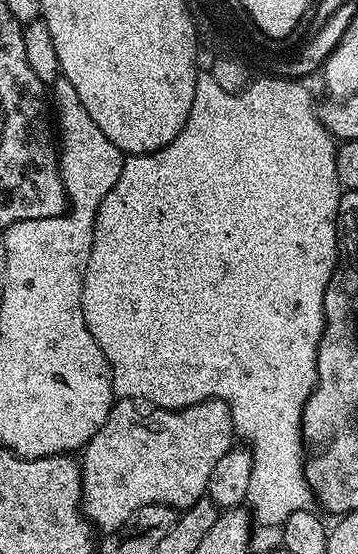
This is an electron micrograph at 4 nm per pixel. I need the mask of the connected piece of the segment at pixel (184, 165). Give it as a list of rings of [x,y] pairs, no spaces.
[[[204,70],[197,75],[192,109],[188,115],[186,126],[182,126],[178,138],[174,138],[174,142],[162,146],[162,150],[158,150],[157,152],[142,154],[141,156],[128,156],[122,166],[122,174],[114,177],[111,181],[112,189],[101,198],[100,205],[95,205],[94,208],[94,242],[90,250],[90,262],[86,266],[84,285],[82,286],[82,314],[86,318],[86,326],[90,330],[90,334],[94,334],[94,338],[98,342],[102,354],[108,359],[108,365],[112,371],[113,393],[125,400],[144,400],[146,403],[153,404],[159,408],[170,408],[173,410],[177,408],[189,408],[203,400],[222,400],[226,402],[230,406],[232,427],[235,435],[239,439],[241,436],[245,440],[241,441],[247,445],[252,454],[252,477],[250,478],[247,503],[249,505],[252,504],[253,509],[251,508],[251,511],[254,513],[255,523],[259,527],[261,524],[264,528],[270,527],[271,524],[276,524],[276,526],[283,525],[284,520],[290,518],[290,514],[294,514],[303,508],[312,508],[314,504],[312,488],[308,484],[307,477],[304,476],[306,440],[302,435],[302,429],[304,427],[304,407],[310,398],[310,394],[316,388],[316,363],[318,362],[320,340],[324,334],[324,299],[330,285],[333,283],[332,275],[336,272],[336,252],[338,256],[338,217],[340,214],[342,189],[338,182],[338,166],[336,165],[337,147],[337,141],[334,139],[332,133],[320,121],[317,105],[315,103],[312,105],[312,96],[308,93],[307,86],[299,79],[285,78],[280,74],[277,74],[277,76],[264,76],[261,80],[258,80],[258,78],[253,79],[242,92],[227,92],[226,90],[222,90],[222,86],[218,86],[218,82],[214,82],[211,71]]]

